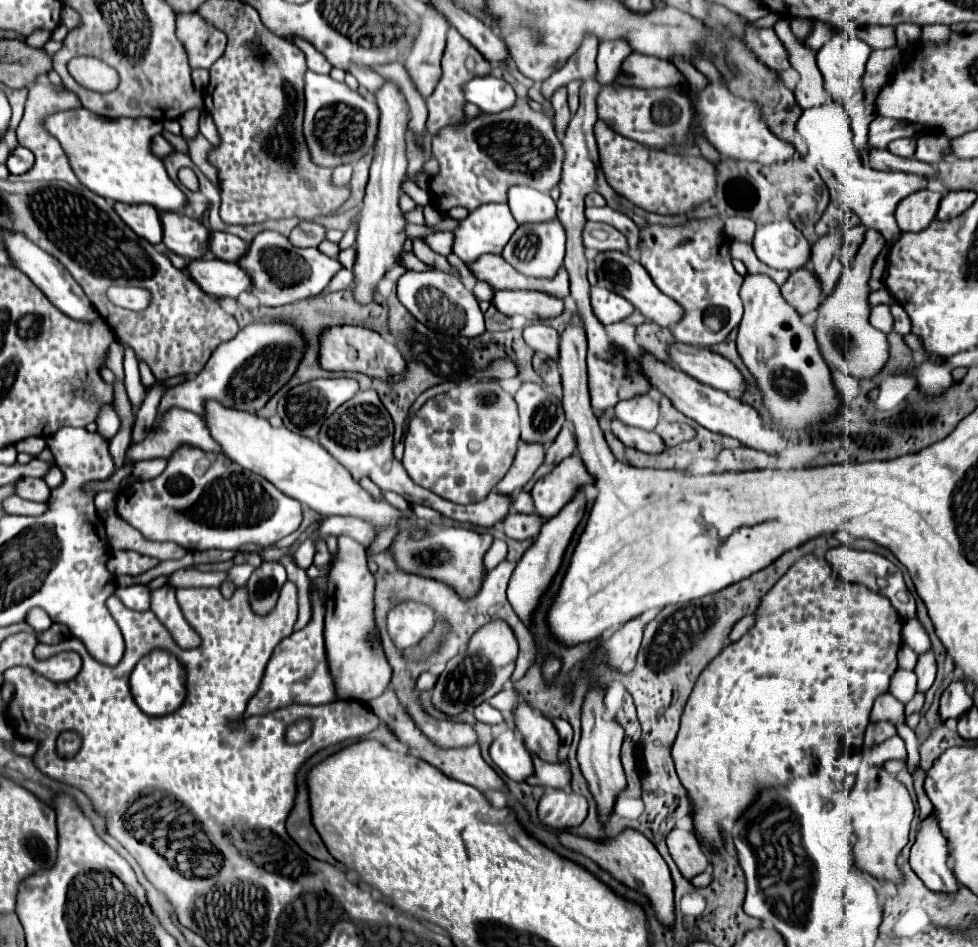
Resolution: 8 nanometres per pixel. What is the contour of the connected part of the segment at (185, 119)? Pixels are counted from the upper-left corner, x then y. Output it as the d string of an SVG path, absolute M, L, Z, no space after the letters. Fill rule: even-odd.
M191 110L191 112L185 112L185 114L179 118L179 124L181 124L181 128L183 128L183 136L185 136L185 138L193 138L193 136L199 132L199 126L197 126L199 114L201 114L201 110Z

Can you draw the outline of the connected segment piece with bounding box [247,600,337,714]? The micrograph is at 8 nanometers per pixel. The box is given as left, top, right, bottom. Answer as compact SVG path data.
M313 600L313 618L311 622L291 636L283 638L269 664L267 672L263 676L263 688L259 688L259 696L251 698L251 704L247 706L247 714L263 714L273 712L275 708L283 708L289 704L327 704L331 700L337 700L337 686L331 676L327 654L325 654L325 640L323 640L323 614L325 608L319 600Z

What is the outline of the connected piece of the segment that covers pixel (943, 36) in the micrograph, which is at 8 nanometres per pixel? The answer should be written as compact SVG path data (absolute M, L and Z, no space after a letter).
M933 24L933 26L925 26L921 32L921 40L931 40L931 42L945 42L949 36L949 28L941 26L941 24Z

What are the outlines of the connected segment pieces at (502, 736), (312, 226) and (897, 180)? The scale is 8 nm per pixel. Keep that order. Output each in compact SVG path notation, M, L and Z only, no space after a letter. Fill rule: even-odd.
M511 728L501 730L495 740L491 742L489 754L493 762L511 778L511 780L525 780L531 772L531 754L527 752L521 738L517 738L517 732Z
M299 222L289 234L289 242L297 248L319 246L325 240L325 228L317 222Z
M857 164L843 178L843 204L847 204L867 228L877 228L885 236L887 244L893 244L901 236L901 230L895 222L897 204L907 194L913 194L925 186L927 186L927 180L919 180L919 176L907 176L903 172L879 172Z

